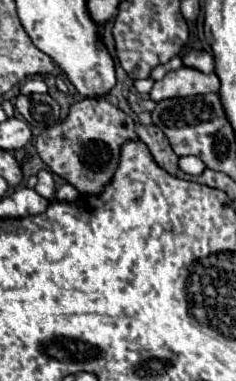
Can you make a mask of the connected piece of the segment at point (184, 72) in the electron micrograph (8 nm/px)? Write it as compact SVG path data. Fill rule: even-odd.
M182 66L178 70L168 72L162 80L154 82L154 88L150 90L150 98L154 102L160 102L166 98L218 92L218 88L220 88L220 80L216 74L204 74L196 68Z

